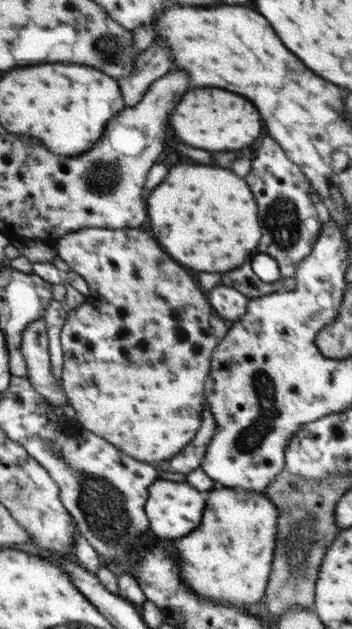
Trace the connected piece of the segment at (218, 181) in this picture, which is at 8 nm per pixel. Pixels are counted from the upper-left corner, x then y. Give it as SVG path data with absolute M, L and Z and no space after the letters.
M176 166L168 180L148 197L151 226L154 234L173 257L186 266L192 266L200 272L230 272L244 266L258 246L261 239L261 226L256 218L256 202L250 192L246 178L238 176L226 168L214 166Z

